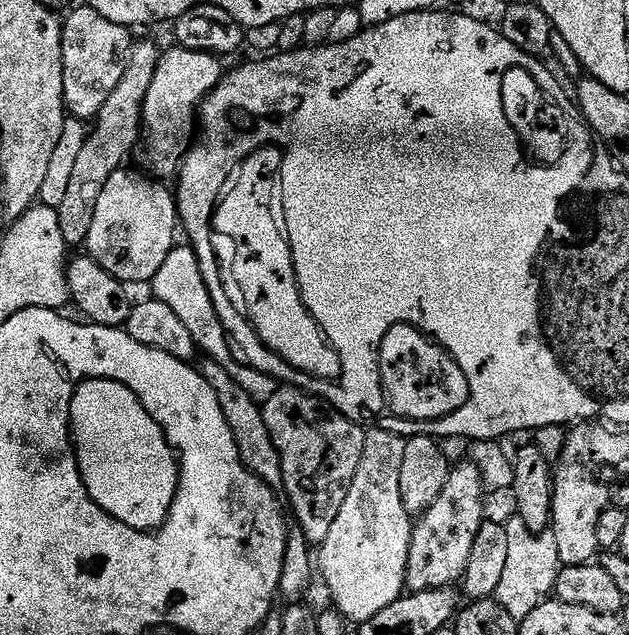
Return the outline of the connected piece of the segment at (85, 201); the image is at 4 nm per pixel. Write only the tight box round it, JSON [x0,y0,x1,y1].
[58,41,161,247]

